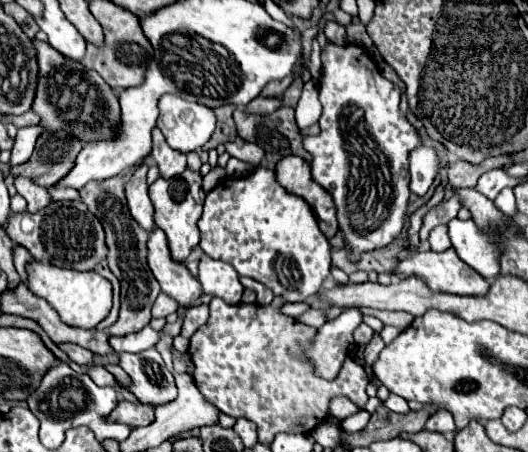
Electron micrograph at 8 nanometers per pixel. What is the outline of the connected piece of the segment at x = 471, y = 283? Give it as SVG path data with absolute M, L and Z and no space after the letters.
M454 247L446 249L444 253L434 253L434 251L418 251L410 257L400 259L396 271L396 275L410 277L416 275L422 281L426 281L426 285L434 291L442 291L442 293L454 293L454 295L470 295L470 297L484 297L490 289L490 283L484 277L478 277L478 273L474 273L474 269L470 269L456 253Z

